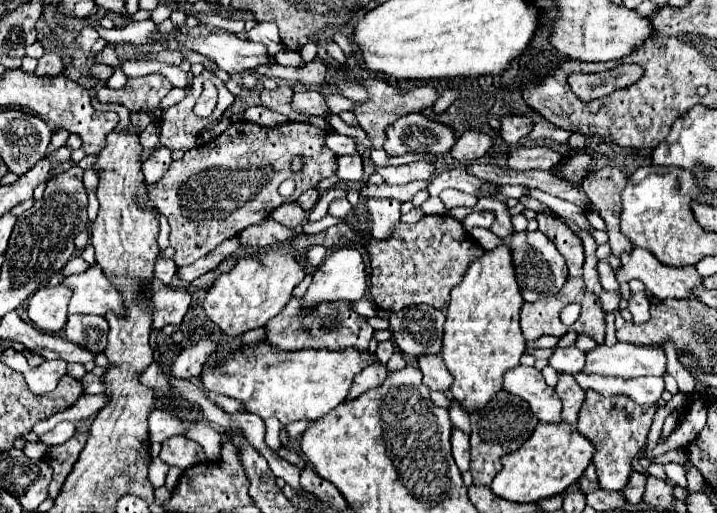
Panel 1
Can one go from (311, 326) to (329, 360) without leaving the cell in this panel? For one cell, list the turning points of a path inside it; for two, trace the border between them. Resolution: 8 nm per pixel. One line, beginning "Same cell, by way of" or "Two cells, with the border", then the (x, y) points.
Two cells, with the border (266, 340), (270, 347), (289, 352), (304, 349), (340, 350), (356, 348), (359, 350), (369, 350)

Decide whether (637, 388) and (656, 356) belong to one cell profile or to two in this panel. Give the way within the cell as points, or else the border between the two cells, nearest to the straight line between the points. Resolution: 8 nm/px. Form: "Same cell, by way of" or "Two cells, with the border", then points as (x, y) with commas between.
Two cells, with the border (582, 372), (589, 376), (616, 378), (617, 380), (632, 380), (643, 376), (663, 376)

